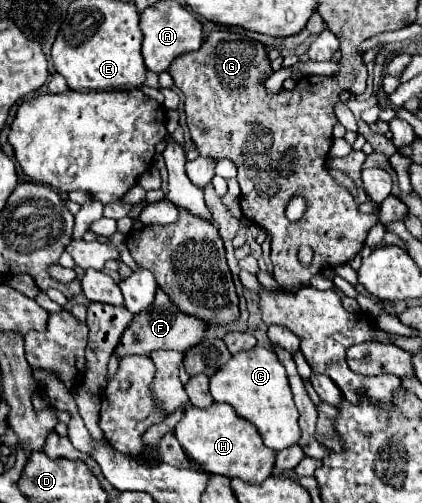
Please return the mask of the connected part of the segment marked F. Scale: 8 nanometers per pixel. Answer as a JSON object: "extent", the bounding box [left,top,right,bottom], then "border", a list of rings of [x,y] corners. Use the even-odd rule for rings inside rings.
{"extent":[116,289,206,359],"border":[[[158,289],[156,299],[150,305],[150,309],[134,315],[132,323],[128,325],[128,329],[124,331],[124,335],[120,339],[120,345],[116,347],[116,355],[122,359],[126,355],[150,355],[152,351],[158,351],[158,349],[164,349],[164,351],[172,349],[172,351],[184,353],[186,349],[190,349],[202,341],[204,331],[206,331],[206,323],[202,323],[200,319],[196,321],[196,317],[192,317],[192,315],[180,313],[178,307],[172,305],[168,295],[162,289]]]}

